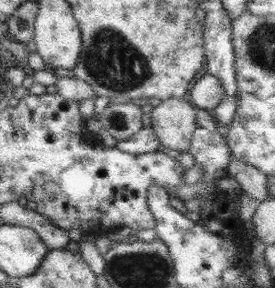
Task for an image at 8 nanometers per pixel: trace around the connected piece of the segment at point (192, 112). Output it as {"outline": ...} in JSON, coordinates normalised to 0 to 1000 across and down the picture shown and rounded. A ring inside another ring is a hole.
{"outline":[[[618,340],[549,382],[556,438],[596,510],[684,531],[716,444],[720,375],[687,340]]]}

